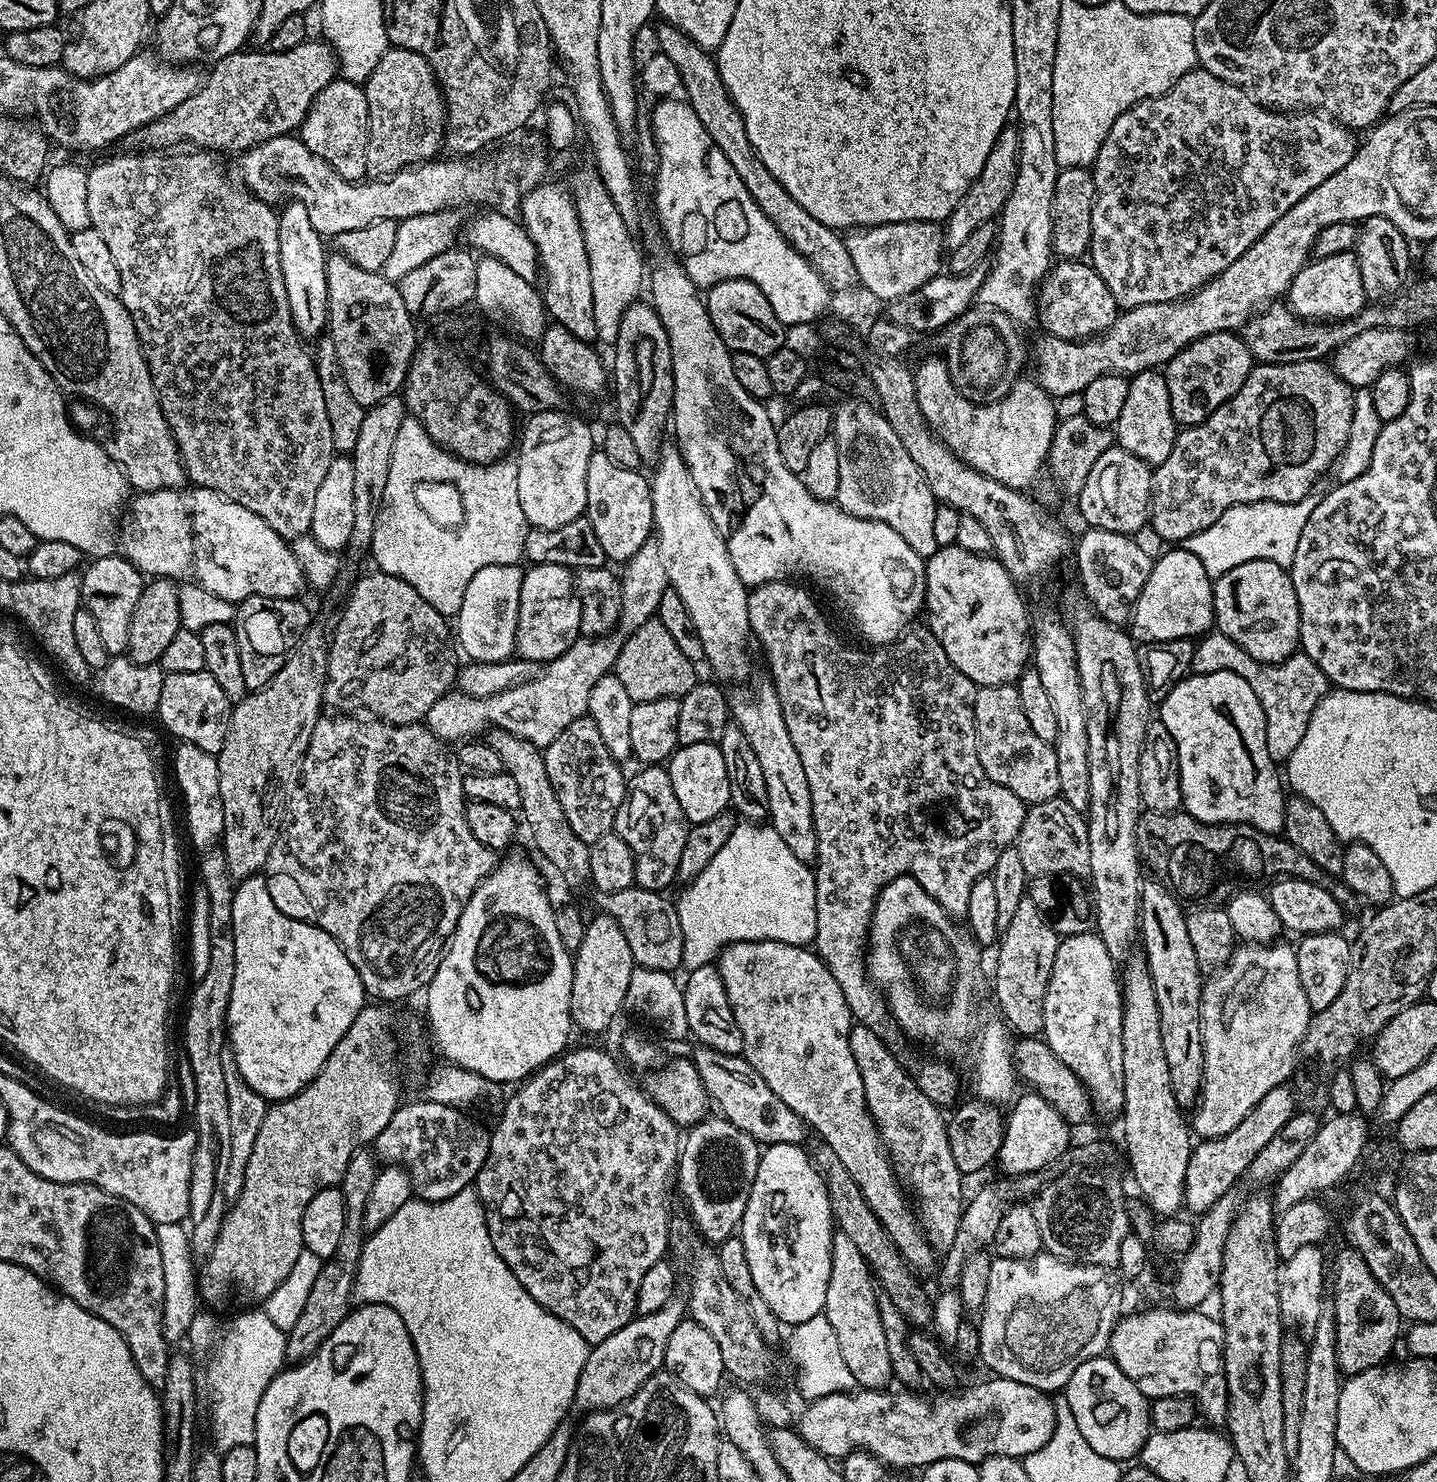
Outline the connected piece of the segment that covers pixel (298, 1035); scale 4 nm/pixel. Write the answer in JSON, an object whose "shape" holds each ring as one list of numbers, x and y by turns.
{"shape":[[257,874,248,876,235,885,232,894,232,925,234,926,234,986,230,990,230,1006,228,1007,228,1023,226,1025,226,1040,230,1045,230,1051,242,1078,258,1094,262,1094,269,1102,285,1100,294,1094,298,1094,305,1086,315,1078,322,1070,326,1058,330,1058,330,1050,338,1046,338,1038,350,1030,350,1022,360,1013,360,1009,366,1003,366,993,364,984,360,981,360,975,354,970,350,958,340,948,339,942,330,934,326,934,322,929,307,919,295,920,292,916,287,916,282,909,276,905,276,900,272,897,272,892,268,889,269,881,263,875]]}

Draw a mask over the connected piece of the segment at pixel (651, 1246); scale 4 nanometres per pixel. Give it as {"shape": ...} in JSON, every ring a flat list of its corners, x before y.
{"shape":[[574,1048,557,1056,539,1072,532,1073,505,1102,504,1113,501,1114,496,1129,491,1129,486,1162,476,1175,474,1187,480,1196,480,1205,484,1207,484,1221,490,1230,490,1242,494,1242,494,1250,498,1250,502,1262,506,1262,514,1278,522,1282,530,1298,539,1302,547,1312,553,1312,558,1318,562,1318,562,1322,574,1326,574,1330,582,1334,584,1341,589,1346,594,1346,610,1338,614,1330,622,1330,622,1326,629,1324,637,1315,636,1295,638,1286,642,1283,642,1274,659,1260,665,1259,669,1251,668,1231,673,1213,668,1212,668,1207,672,1204,674,1181,678,1176,682,1132,639,1083,632,1084,631,1078,616,1065,616,1060,610,1053,603,1052,600,1048]]}

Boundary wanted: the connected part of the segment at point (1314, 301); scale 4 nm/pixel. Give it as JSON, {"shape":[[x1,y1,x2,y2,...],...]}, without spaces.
{"shape":[[1355,251,1331,254,1305,264,1288,288,1286,304,1301,320,1309,322,1339,322,1356,316,1366,306,1366,297]]}

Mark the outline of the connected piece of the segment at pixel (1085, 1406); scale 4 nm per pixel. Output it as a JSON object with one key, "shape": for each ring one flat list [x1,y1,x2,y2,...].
{"shape":[[1107,1355,1082,1362,1062,1396,1074,1414,1074,1422,1078,1422,1078,1430,1102,1458,1128,1462,1124,1460,1139,1457,1152,1428,1150,1400]]}

